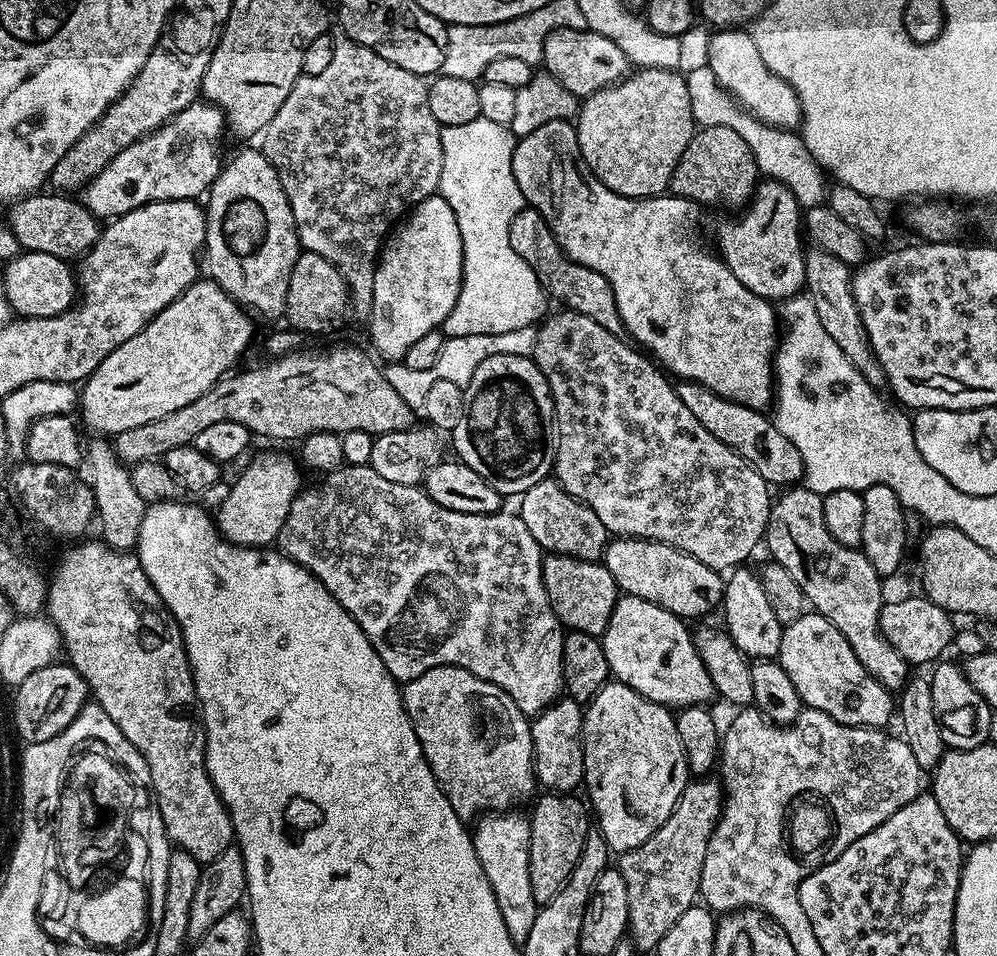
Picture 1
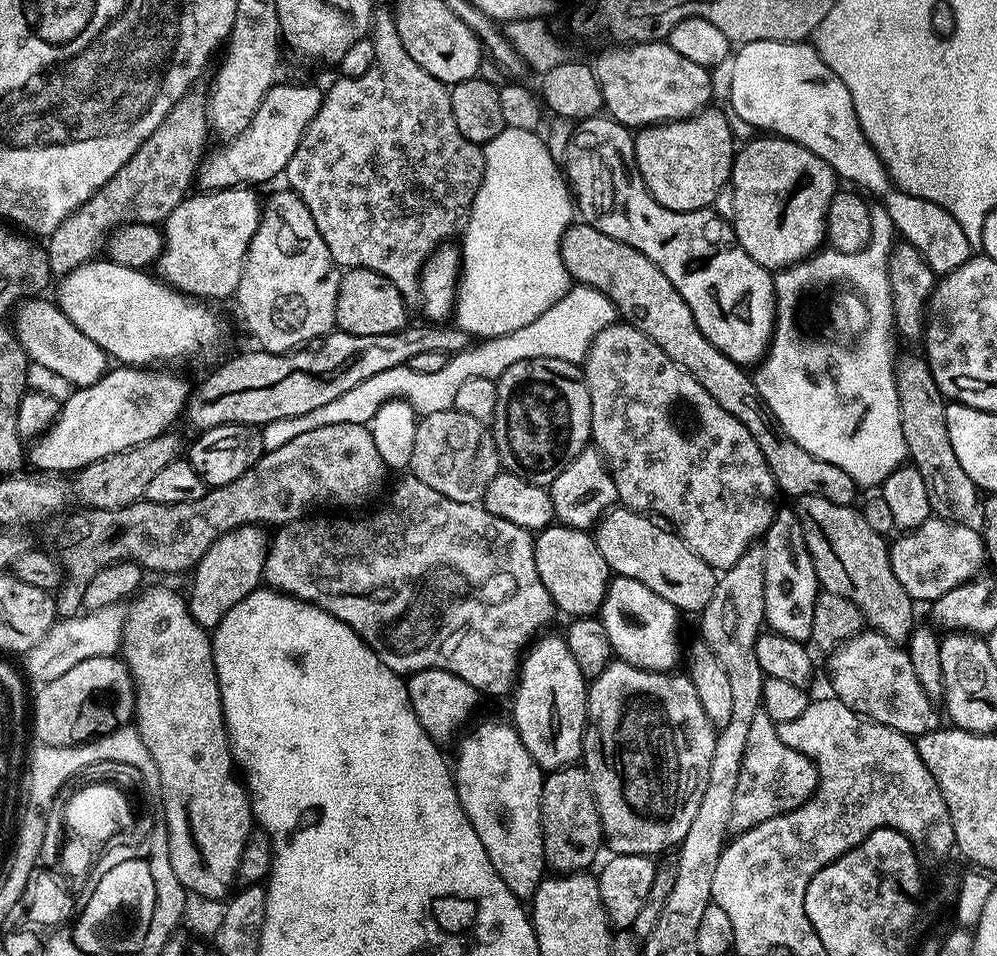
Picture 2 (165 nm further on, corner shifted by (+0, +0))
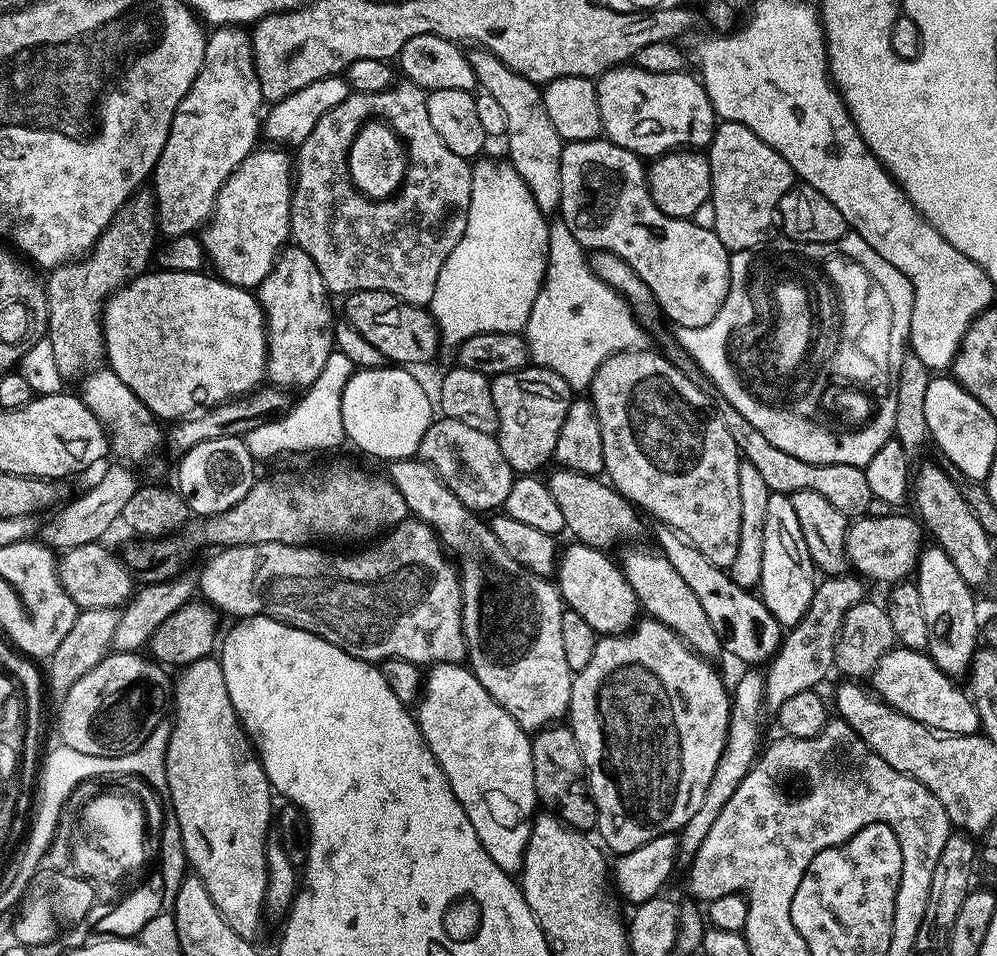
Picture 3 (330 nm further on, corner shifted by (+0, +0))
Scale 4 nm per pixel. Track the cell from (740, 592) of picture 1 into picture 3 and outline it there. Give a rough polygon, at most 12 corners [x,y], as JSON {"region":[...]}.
{"region":[[792,497],[766,506],[758,595],[780,625],[810,608],[818,569]]}

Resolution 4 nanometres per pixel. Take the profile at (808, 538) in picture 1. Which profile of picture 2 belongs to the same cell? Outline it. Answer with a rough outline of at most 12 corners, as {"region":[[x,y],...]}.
{"region":[[821,496],[794,511],[819,587],[903,645],[914,601],[863,511]]}

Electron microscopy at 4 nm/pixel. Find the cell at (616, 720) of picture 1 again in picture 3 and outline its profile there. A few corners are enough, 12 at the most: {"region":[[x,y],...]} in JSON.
{"region":[[674,630],[601,635],[566,716],[609,853],[679,833],[729,685]]}

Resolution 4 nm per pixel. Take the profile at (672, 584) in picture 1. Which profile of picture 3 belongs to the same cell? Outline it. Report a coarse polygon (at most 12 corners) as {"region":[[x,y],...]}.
{"region":[[557,467],[546,483],[565,529],[608,550],[641,513],[611,483]]}

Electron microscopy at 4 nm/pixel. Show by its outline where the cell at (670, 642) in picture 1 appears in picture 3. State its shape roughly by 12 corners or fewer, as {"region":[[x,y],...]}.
{"region":[[572,542],[559,553],[560,599],[619,634],[641,607],[607,551]]}

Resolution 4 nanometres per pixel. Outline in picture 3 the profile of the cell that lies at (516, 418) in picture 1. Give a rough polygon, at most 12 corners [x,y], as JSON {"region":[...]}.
{"region":[[539,366],[493,376],[494,410],[513,473],[556,455],[574,399]]}

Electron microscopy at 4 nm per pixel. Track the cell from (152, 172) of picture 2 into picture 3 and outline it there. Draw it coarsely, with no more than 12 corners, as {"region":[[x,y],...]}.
{"region":[[137,190],[87,256],[46,276],[58,372],[101,367],[104,305],[149,271],[156,197]]}

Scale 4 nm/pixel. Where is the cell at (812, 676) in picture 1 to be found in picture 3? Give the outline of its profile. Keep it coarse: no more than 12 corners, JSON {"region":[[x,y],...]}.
{"region":[[893,647],[871,691],[937,734],[981,731],[973,697],[927,651]]}

